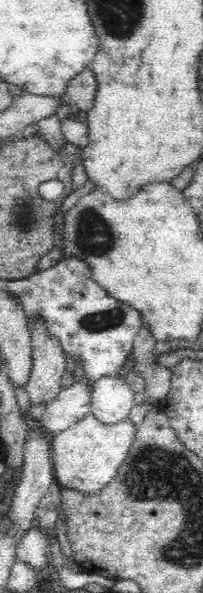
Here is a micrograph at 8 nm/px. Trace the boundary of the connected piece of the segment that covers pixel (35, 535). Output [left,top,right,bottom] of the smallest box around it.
[16,527,50,575]

